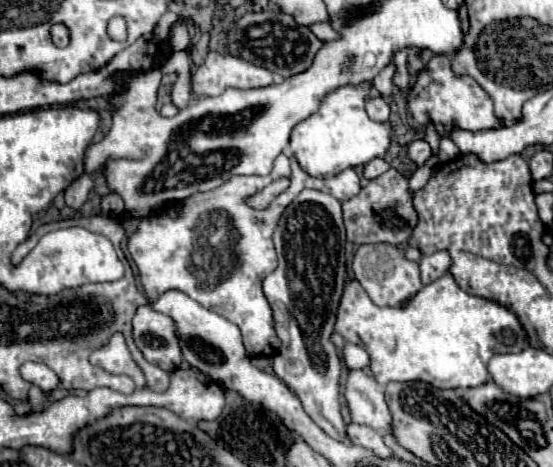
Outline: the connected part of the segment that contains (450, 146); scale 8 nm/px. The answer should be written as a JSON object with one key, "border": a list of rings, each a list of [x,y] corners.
{"border":[[[441,138],[438,157],[443,163],[452,161],[460,156],[460,151],[454,142],[449,138]]]}

